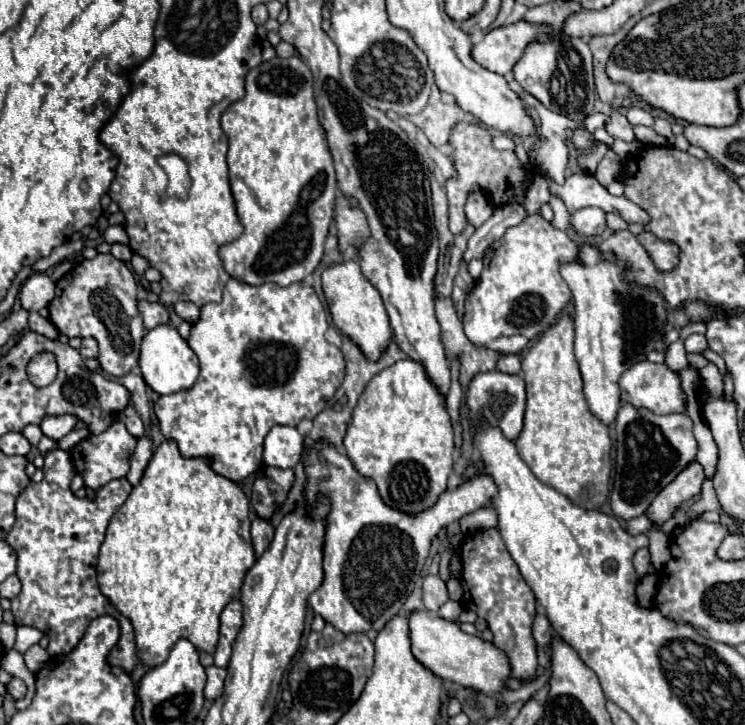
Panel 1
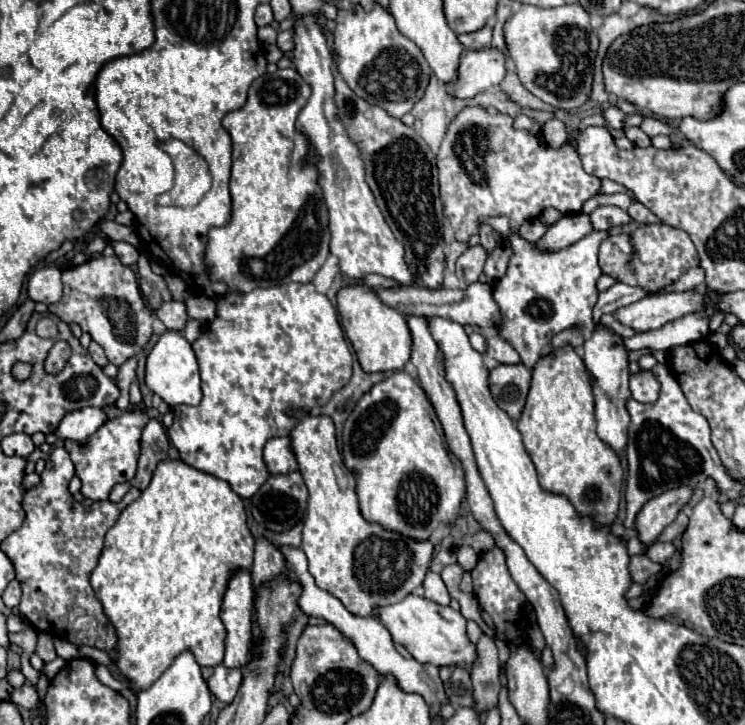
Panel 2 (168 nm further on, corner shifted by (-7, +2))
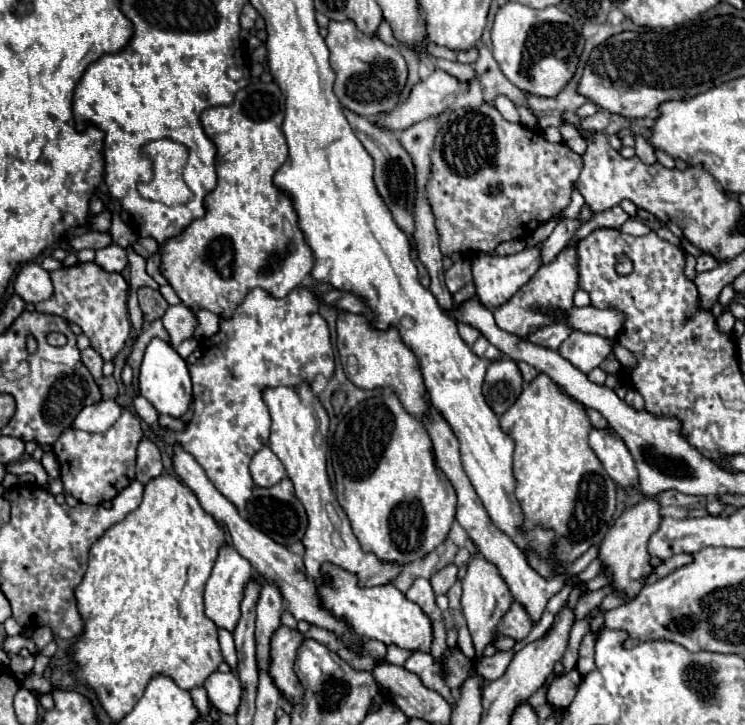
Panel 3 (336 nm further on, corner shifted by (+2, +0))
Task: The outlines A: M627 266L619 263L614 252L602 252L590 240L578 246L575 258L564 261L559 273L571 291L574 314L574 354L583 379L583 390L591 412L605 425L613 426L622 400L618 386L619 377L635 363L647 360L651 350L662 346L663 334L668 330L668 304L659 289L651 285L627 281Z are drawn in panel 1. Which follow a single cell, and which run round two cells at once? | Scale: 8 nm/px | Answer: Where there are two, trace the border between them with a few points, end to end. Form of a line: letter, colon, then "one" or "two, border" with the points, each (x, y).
A: one

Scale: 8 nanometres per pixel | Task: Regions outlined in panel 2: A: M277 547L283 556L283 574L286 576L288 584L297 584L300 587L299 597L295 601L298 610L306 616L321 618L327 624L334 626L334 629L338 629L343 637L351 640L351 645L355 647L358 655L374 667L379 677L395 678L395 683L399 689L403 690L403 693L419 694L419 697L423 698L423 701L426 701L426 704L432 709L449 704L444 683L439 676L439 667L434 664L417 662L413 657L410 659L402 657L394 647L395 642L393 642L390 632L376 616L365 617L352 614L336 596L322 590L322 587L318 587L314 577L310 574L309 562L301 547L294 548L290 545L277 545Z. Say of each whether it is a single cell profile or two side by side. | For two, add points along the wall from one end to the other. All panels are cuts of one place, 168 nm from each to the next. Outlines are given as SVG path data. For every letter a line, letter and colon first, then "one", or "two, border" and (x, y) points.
A: one

